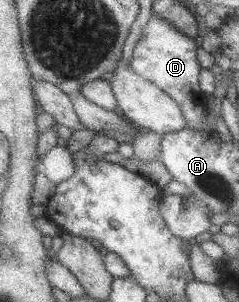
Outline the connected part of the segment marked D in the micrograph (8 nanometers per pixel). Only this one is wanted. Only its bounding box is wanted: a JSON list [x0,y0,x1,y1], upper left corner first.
[130,16,212,132]

